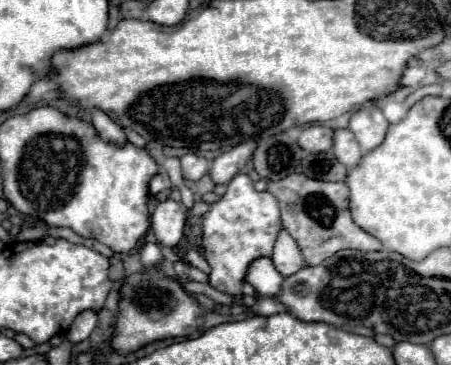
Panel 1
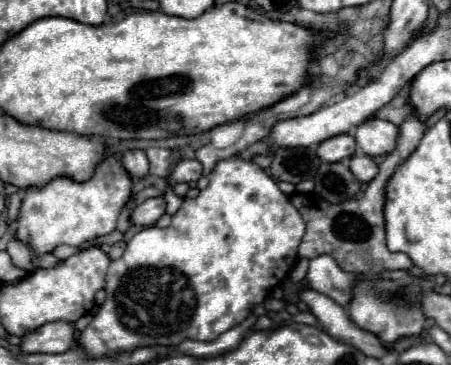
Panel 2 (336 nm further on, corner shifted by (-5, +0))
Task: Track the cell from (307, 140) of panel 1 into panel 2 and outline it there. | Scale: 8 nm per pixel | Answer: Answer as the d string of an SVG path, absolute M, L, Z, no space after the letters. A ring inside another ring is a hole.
M334 135L318 145L318 157L326 163L336 163L350 159L356 153L356 141L352 135Z

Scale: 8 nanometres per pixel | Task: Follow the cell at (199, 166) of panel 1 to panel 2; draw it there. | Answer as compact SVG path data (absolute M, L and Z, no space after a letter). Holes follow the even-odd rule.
M182 159L174 171L168 175L168 187L172 187L172 183L190 183L190 181L198 181L202 175L202 165L196 159Z

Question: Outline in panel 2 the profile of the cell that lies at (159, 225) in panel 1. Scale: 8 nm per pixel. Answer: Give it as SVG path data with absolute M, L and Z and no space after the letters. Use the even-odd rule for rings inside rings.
M152 197L152 199L146 199L144 203L140 203L132 215L130 215L130 221L134 225L140 225L140 227L152 227L158 217L162 217L166 211L166 201L164 197Z

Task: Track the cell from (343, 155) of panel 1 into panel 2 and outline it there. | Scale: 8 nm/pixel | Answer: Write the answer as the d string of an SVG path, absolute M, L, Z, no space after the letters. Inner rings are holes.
M360 151L348 161L348 165L350 165L354 177L360 183L370 183L376 177L376 173L378 173L378 165L374 163L374 159L364 155L364 153L360 153Z

